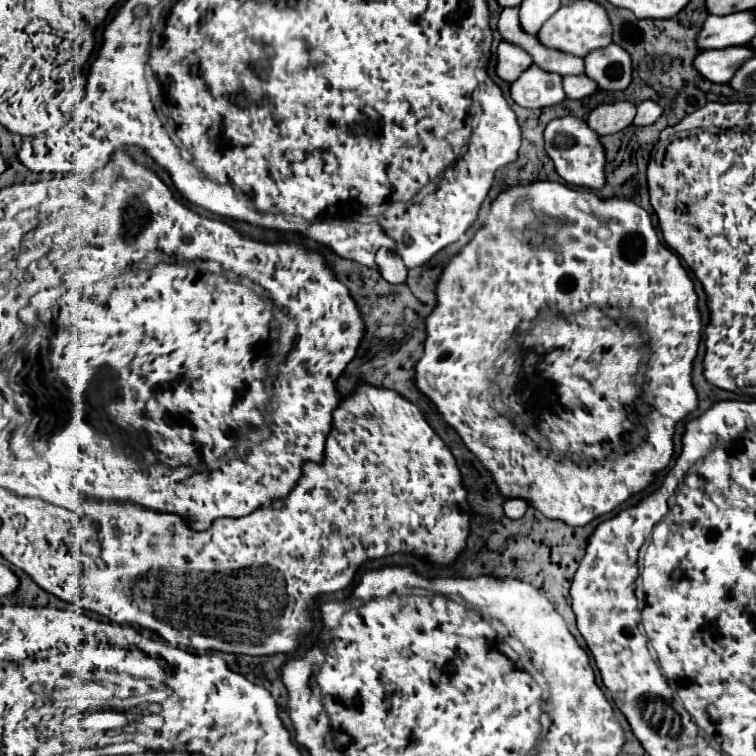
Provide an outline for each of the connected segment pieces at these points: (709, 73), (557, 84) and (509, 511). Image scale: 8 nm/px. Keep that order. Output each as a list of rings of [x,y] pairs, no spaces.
[[[730,46],[722,50],[706,50],[694,58],[696,70],[714,84],[726,84],[734,72],[754,56],[748,46]]]
[[[530,66],[522,72],[522,76],[510,86],[510,96],[524,108],[546,108],[566,100],[562,78],[540,70],[538,66]]]
[[[516,498],[516,500],[506,500],[506,502],[504,502],[504,514],[506,514],[508,518],[512,518],[512,520],[522,518],[524,512],[526,512],[526,508],[528,508],[528,504],[526,504],[524,500],[520,500],[520,498]]]

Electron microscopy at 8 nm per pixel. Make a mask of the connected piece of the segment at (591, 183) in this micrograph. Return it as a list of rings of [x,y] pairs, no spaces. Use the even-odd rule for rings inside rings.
[[[564,116],[552,120],[544,130],[544,148],[546,154],[552,158],[556,172],[568,184],[586,186],[594,190],[600,190],[604,186],[604,166],[606,166],[604,146],[600,144],[596,132],[590,130],[584,120],[576,116]]]

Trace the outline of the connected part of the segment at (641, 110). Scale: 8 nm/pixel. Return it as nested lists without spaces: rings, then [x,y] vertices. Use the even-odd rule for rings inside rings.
[[[652,100],[640,102],[636,118],[634,118],[634,126],[650,126],[650,124],[654,124],[658,120],[660,114],[662,114],[662,106],[660,104],[656,104]]]

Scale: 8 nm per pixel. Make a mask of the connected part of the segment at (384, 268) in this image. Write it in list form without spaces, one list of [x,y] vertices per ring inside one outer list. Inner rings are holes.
[[[380,248],[376,252],[376,266],[378,266],[378,272],[382,274],[382,278],[390,284],[402,284],[406,282],[406,266],[402,262],[402,258],[398,254],[392,254],[392,250],[384,250]]]

